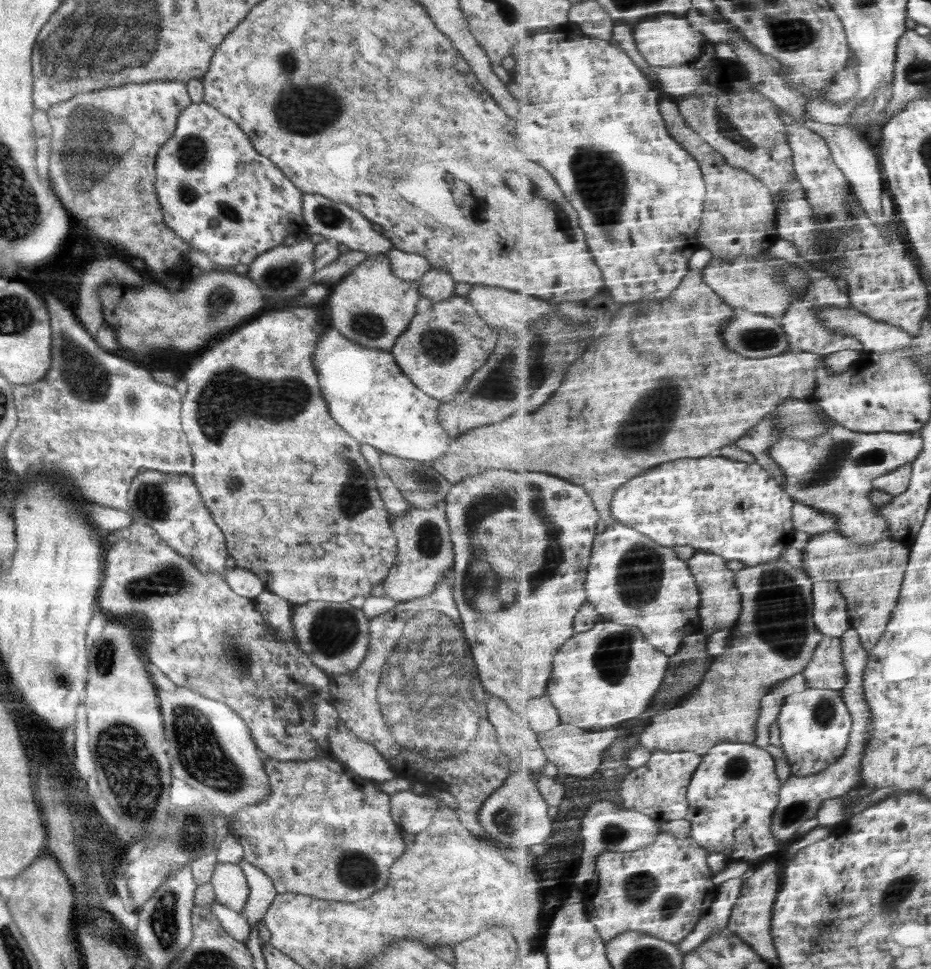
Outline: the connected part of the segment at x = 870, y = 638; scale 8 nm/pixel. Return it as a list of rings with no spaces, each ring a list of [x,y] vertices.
[[[840,531],[824,532],[816,534],[812,542],[802,550],[804,557],[803,570],[808,572],[816,583],[832,580],[840,584],[840,592],[847,597],[851,614],[852,627],[856,628],[863,638],[864,647],[872,653],[874,648],[885,638],[889,625],[892,623],[892,617],[902,598],[902,590],[911,559],[911,550],[904,546],[902,542],[894,539],[882,539],[878,543],[860,543],[858,539],[848,537]]]

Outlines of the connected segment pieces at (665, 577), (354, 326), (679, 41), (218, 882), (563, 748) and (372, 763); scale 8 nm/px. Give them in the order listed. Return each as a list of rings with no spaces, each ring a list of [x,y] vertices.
[[[624,523],[609,525],[604,534],[597,536],[588,570],[587,593],[588,602],[596,606],[599,616],[606,617],[607,621],[618,620],[622,624],[638,627],[646,636],[647,643],[670,657],[680,653],[688,636],[703,631],[700,610],[703,592],[689,561],[680,558],[674,548],[665,547],[651,536]]]
[[[386,253],[369,254],[366,259],[352,272],[349,272],[334,285],[331,285],[328,304],[330,305],[330,320],[332,327],[344,338],[360,344],[366,348],[380,349],[389,352],[396,339],[406,330],[414,317],[421,294],[418,291],[419,283],[398,278],[392,271],[388,255]]]
[[[656,16],[652,20],[641,20],[642,24],[635,28],[634,36],[640,52],[654,67],[678,67],[694,64],[702,57],[708,38],[700,30],[696,30],[686,16]]]
[[[216,863],[210,884],[216,902],[242,915],[246,900],[250,897],[250,887],[240,865]]]
[[[560,723],[556,728],[539,733],[540,742],[546,750],[551,765],[556,765],[562,774],[590,778],[602,764],[604,752],[620,738],[618,726],[606,729],[585,729]]]
[[[334,730],[328,736],[328,743],[333,758],[364,780],[381,783],[396,776],[392,766],[354,732]]]

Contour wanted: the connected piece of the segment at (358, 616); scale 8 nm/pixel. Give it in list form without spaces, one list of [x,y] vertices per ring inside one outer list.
[[[308,602],[292,604],[291,628],[300,651],[328,676],[354,672],[364,657],[369,644],[369,618],[362,609],[348,603]]]

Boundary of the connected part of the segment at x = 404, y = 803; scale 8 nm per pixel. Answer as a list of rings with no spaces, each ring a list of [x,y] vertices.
[[[405,790],[390,794],[392,817],[398,828],[410,834],[418,834],[432,823],[432,815],[438,807],[438,798],[432,795],[414,794]]]

